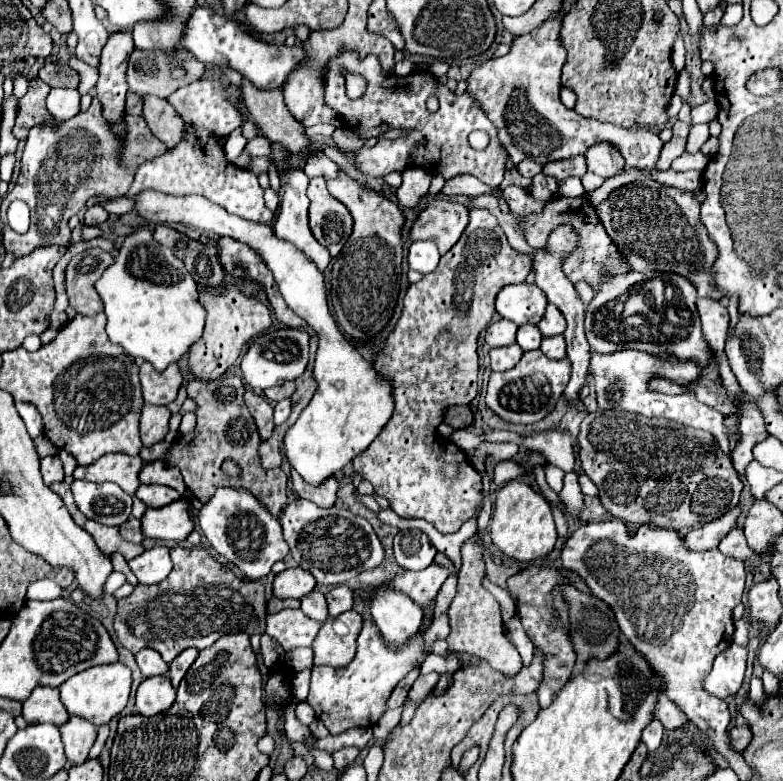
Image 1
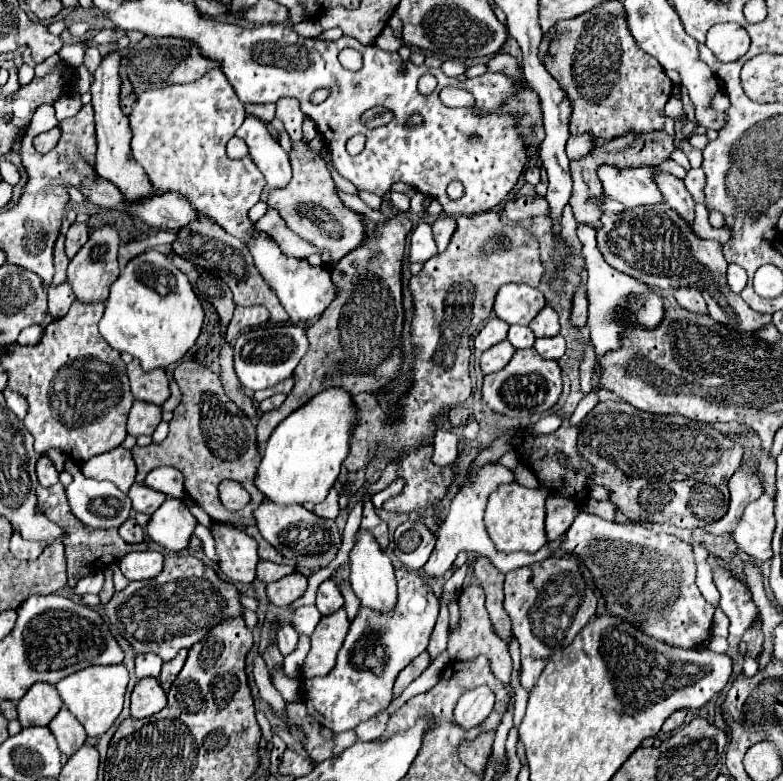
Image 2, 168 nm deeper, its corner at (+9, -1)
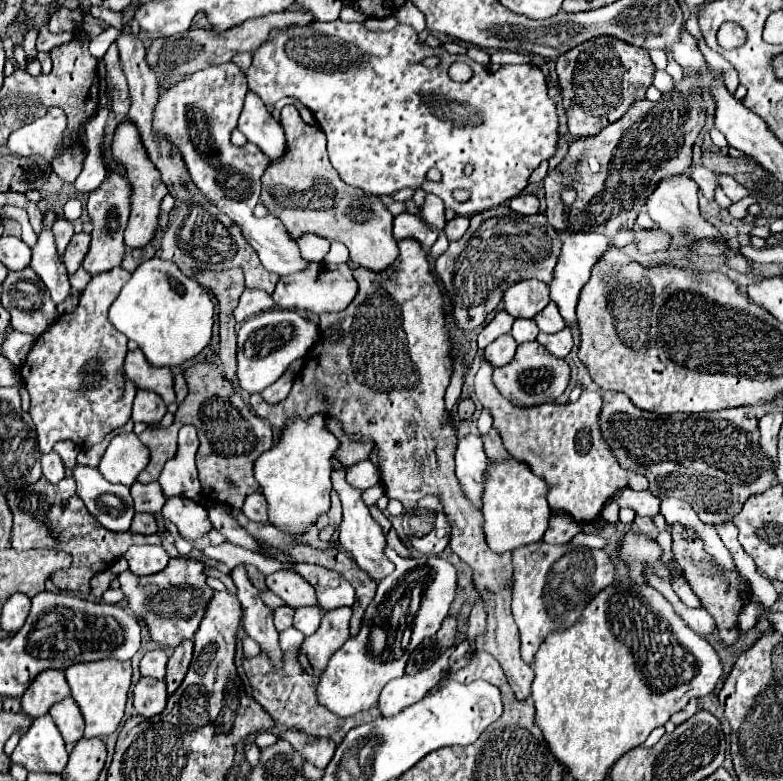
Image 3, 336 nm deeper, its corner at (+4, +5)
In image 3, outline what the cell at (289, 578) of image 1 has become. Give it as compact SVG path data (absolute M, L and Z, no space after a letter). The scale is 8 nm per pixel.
M274 572L266 576L266 586L280 596L286 606L302 608L302 606L316 606L314 588L296 572Z

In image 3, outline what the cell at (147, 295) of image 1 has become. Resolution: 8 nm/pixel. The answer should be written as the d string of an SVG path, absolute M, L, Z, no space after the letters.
M160 258L146 260L136 268L132 278L124 284L120 296L110 306L108 316L118 332L126 334L130 340L138 344L138 348L144 352L146 360L152 366L180 366L186 360L200 354L212 340L214 304L210 300L210 294L194 278L186 278L172 262Z

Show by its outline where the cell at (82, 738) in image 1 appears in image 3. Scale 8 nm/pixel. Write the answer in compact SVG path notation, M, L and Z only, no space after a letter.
M72 696L56 702L50 708L50 716L66 742L78 742L82 738L82 714Z

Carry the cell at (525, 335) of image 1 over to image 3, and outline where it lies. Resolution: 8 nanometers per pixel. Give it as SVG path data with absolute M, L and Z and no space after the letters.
M516 320L514 326L512 326L512 330L510 330L510 334L514 336L514 340L516 340L518 344L536 340L538 332L540 332L540 330L538 330L538 326L536 326L534 320Z

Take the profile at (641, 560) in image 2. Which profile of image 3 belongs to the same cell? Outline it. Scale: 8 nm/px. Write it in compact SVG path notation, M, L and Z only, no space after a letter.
M626 532L624 534L624 546L622 546L622 556L630 566L630 578L634 582L644 582L642 578L642 570L644 570L644 562L650 564L662 578L670 580L668 574L670 570L666 566L660 564L660 546L658 542L654 542L650 536L646 534L634 534L634 532Z

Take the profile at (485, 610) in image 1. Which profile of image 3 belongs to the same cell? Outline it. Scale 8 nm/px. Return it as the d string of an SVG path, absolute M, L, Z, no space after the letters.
M476 600L468 618L468 640L472 642L478 634L482 634L484 628L486 628L486 610L482 606L482 600Z

